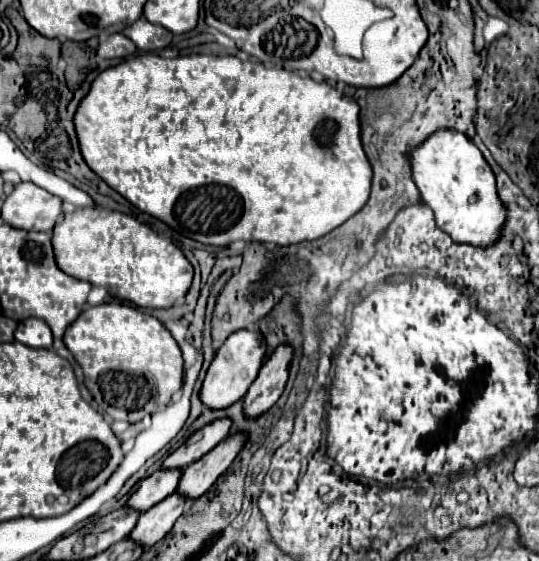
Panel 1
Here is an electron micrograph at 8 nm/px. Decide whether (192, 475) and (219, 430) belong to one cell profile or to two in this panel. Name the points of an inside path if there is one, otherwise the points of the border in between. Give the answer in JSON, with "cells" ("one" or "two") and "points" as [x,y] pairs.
{"cells":"two","points":[[182,471],[187,466],[201,461],[201,458],[204,458],[219,442],[225,441],[225,438],[230,436],[230,434]]}

